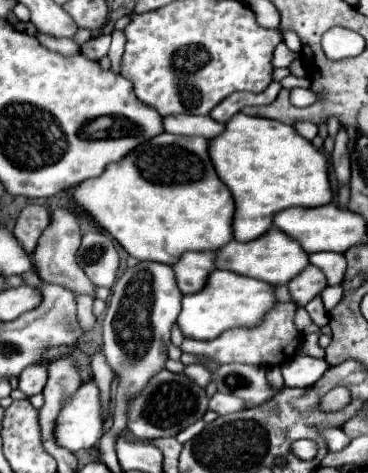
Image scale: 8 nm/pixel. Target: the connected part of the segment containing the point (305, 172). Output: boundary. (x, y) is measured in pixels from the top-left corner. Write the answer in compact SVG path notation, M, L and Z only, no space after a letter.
M236 114L226 124L226 130L210 140L210 158L220 180L234 196L234 238L238 242L264 236L274 226L274 214L286 208L324 206L334 198L326 154L298 136L292 126L276 120Z

